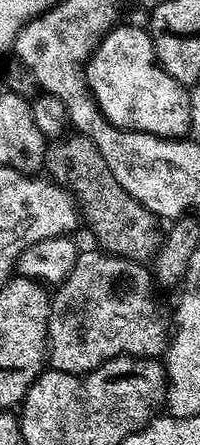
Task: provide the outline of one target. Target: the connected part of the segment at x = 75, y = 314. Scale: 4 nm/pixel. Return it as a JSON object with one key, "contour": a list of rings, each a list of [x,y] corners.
{"contour":[[[80,251],[73,270],[51,296],[51,317],[47,327],[49,364],[56,372],[82,374],[91,372],[107,360],[118,356],[141,356],[159,358],[166,353],[169,343],[169,320],[163,317],[155,301],[153,276],[138,260],[125,260],[102,251]]]}

